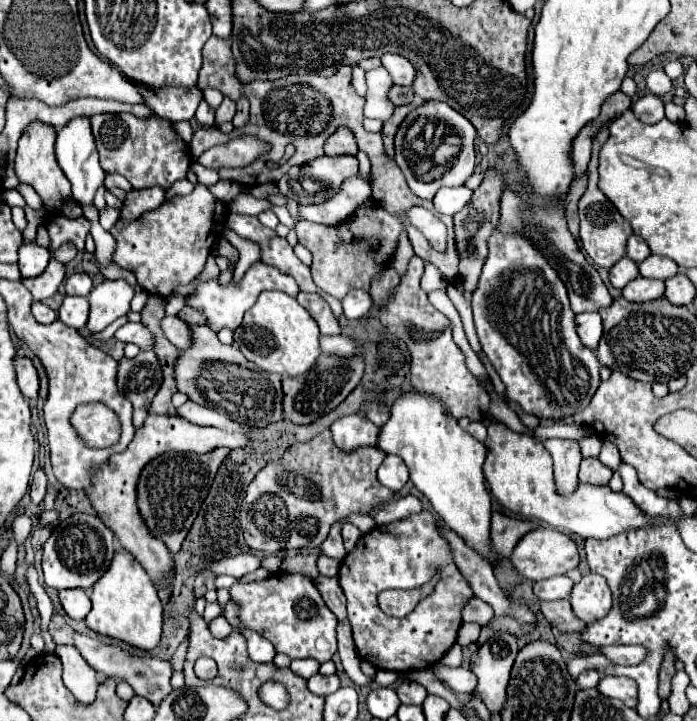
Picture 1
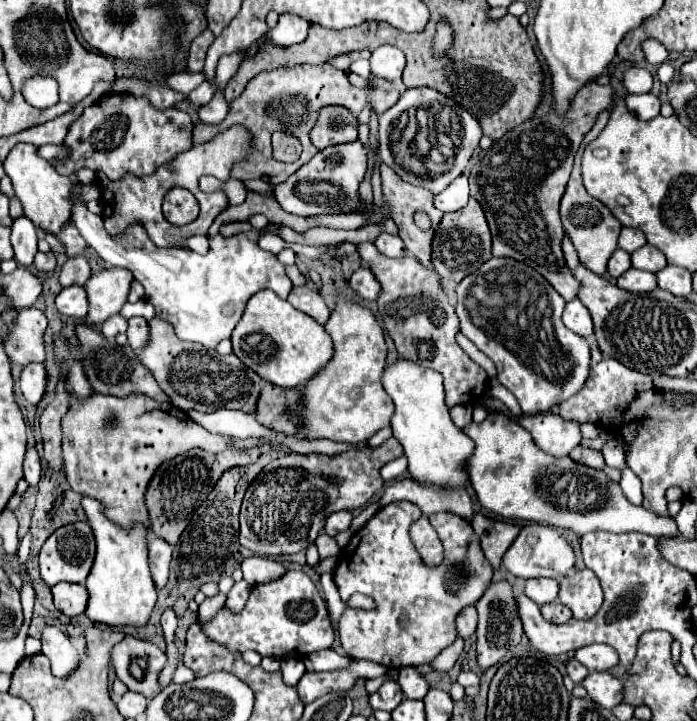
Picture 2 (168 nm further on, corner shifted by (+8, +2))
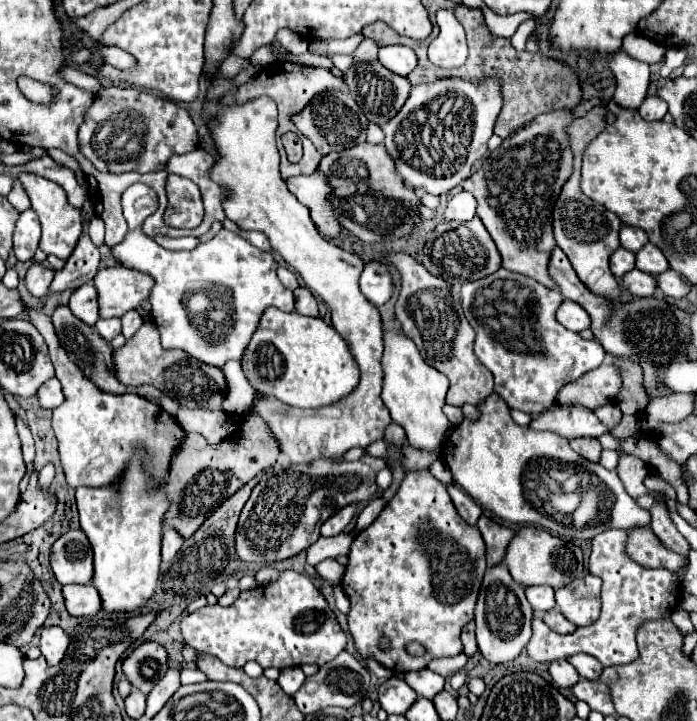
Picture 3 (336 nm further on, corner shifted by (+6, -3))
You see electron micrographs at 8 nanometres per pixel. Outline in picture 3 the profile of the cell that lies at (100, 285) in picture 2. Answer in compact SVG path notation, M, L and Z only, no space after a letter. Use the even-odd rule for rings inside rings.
M126 267L100 269L94 277L94 287L98 291L100 317L122 317L126 311L136 309L152 289L154 281L140 271Z

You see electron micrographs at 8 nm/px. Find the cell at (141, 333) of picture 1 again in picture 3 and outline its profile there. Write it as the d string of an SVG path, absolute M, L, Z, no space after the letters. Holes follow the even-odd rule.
M98 319L98 323L94 325L94 329L96 329L106 341L112 341L116 335L120 335L122 325L120 325L120 319Z

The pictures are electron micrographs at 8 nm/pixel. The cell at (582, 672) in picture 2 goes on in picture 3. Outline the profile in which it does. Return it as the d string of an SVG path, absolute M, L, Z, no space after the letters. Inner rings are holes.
M566 659L552 661L548 671L550 671L550 675L552 675L552 679L554 679L554 683L556 683L558 687L572 687L574 683L580 681L578 671L576 671Z

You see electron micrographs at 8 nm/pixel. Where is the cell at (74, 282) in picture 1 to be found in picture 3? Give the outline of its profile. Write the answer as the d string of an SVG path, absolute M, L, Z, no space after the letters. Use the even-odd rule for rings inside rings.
M82 235L72 255L66 259L66 265L62 271L56 271L50 291L64 291L64 289L76 289L84 283L92 283L100 263L98 247L90 241L88 235Z

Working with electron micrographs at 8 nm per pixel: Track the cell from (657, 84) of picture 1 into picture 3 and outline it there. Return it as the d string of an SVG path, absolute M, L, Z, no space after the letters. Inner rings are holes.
M624 51L610 55L610 69L616 75L614 101L620 107L638 109L646 97L650 85L650 67L648 63L636 61Z

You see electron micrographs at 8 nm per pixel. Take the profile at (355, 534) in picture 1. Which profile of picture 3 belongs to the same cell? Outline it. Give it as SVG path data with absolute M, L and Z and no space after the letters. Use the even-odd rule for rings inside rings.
M346 505L344 509L340 509L336 515L332 515L332 519L328 519L328 521L320 527L320 533L322 533L324 537L334 537L334 535L342 533L342 531L348 527L348 523L352 521L354 513L356 513L356 505Z

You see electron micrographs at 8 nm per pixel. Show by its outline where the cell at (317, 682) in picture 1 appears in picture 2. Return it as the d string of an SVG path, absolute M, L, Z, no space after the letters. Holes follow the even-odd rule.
M352 660L342 670L330 670L330 672L306 672L296 690L304 704L314 702L316 698L328 694L328 692L348 692L354 688L356 680L360 678L378 678L384 676L388 670L380 664L366 662L366 660Z

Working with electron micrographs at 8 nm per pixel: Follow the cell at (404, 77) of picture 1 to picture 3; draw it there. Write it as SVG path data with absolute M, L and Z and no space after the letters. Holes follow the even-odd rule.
M388 45L378 51L378 61L396 75L406 77L416 67L416 53L404 45Z

